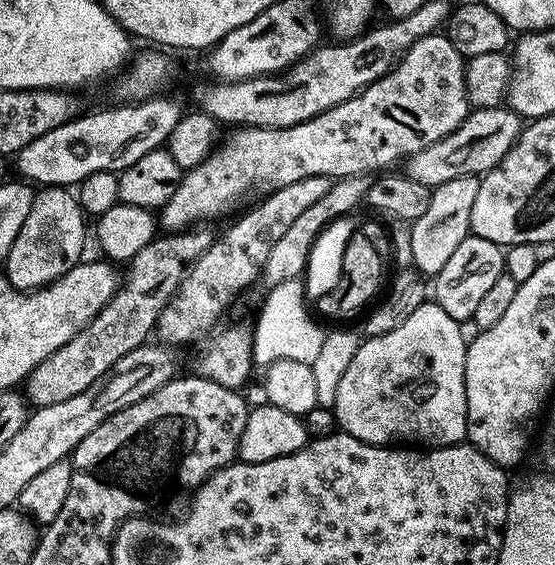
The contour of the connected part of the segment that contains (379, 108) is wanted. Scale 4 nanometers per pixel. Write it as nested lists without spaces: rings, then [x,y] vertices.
[[[435,34],[412,42],[408,54],[399,60],[396,67],[384,78],[372,82],[364,91],[352,98],[316,114],[316,118],[306,120],[296,126],[287,128],[243,128],[235,127],[230,137],[223,139],[214,151],[200,162],[200,166],[189,169],[176,186],[176,194],[168,198],[166,205],[160,209],[160,224],[166,232],[184,232],[187,228],[201,225],[203,222],[214,222],[217,216],[226,216],[250,191],[255,188],[258,194],[269,194],[276,188],[292,186],[300,178],[309,176],[370,176],[382,174],[393,164],[401,165],[407,156],[420,154],[424,146],[432,146],[444,138],[471,111],[466,89],[466,60],[452,46],[445,34]]]

